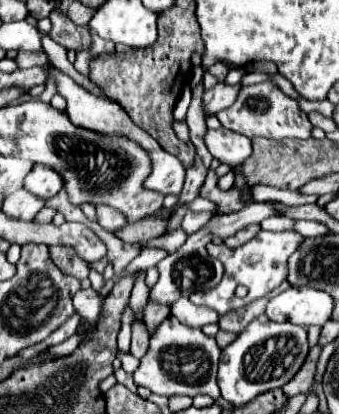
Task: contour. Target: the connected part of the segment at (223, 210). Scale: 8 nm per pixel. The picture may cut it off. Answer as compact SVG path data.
M214 171L208 173L206 181L204 181L204 187L202 187L202 197L210 199L214 205L216 205L216 213L218 215L230 215L230 213L236 213L240 211L248 199L252 199L252 191L248 191L248 195L240 189L240 187L232 187L228 191L220 191L216 187L216 181L218 181L218 175Z

